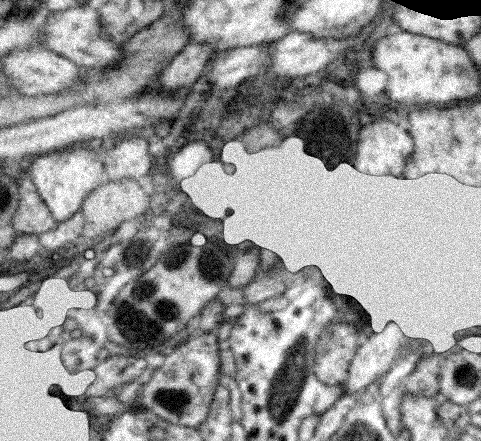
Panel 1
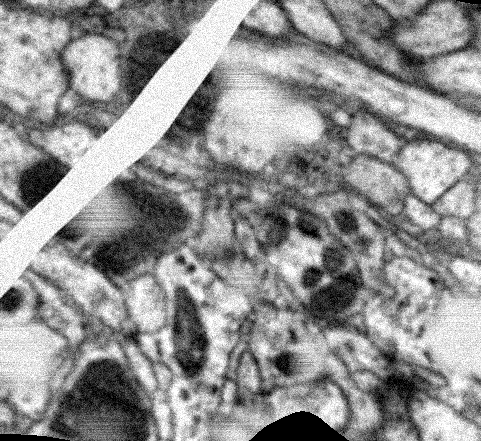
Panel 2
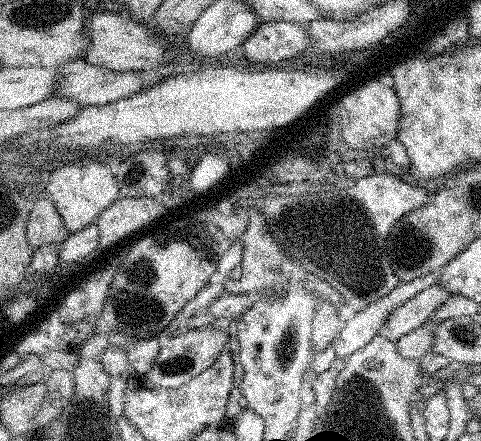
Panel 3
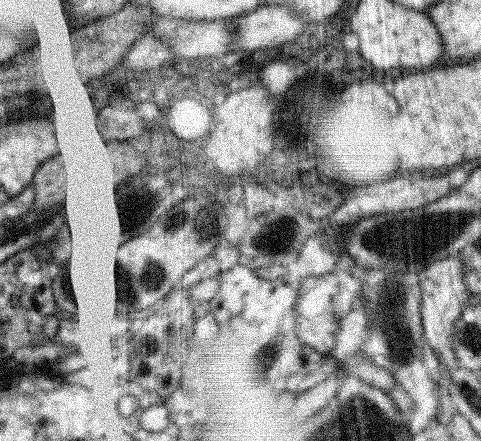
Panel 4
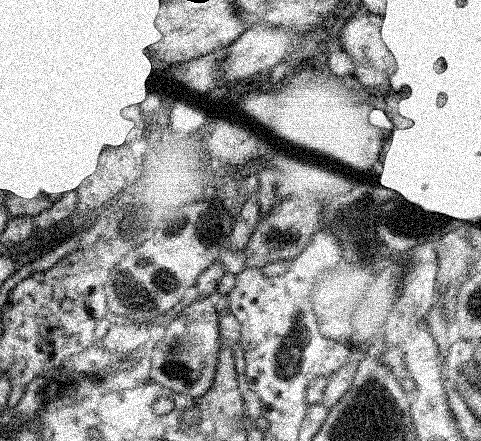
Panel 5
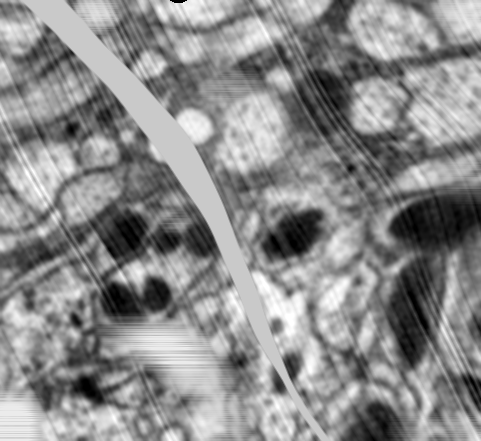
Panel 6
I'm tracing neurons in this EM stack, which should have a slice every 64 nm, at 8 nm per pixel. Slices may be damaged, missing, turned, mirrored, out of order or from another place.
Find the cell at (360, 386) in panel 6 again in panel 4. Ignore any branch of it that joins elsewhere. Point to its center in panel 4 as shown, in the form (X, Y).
(355, 325)

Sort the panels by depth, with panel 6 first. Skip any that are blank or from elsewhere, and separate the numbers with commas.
6, 4, 5, 1, 2, 3

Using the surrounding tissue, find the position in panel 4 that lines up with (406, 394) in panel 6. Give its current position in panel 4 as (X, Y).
(398, 396)

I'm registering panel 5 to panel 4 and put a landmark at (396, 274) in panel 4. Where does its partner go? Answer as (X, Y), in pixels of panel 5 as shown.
(414, 244)

